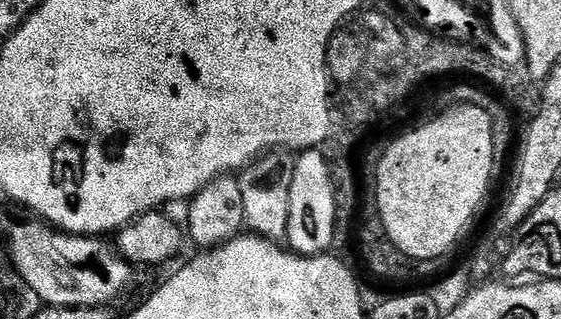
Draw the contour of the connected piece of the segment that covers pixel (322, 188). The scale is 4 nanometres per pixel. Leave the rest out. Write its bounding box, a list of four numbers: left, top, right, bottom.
[286,149,335,256]

